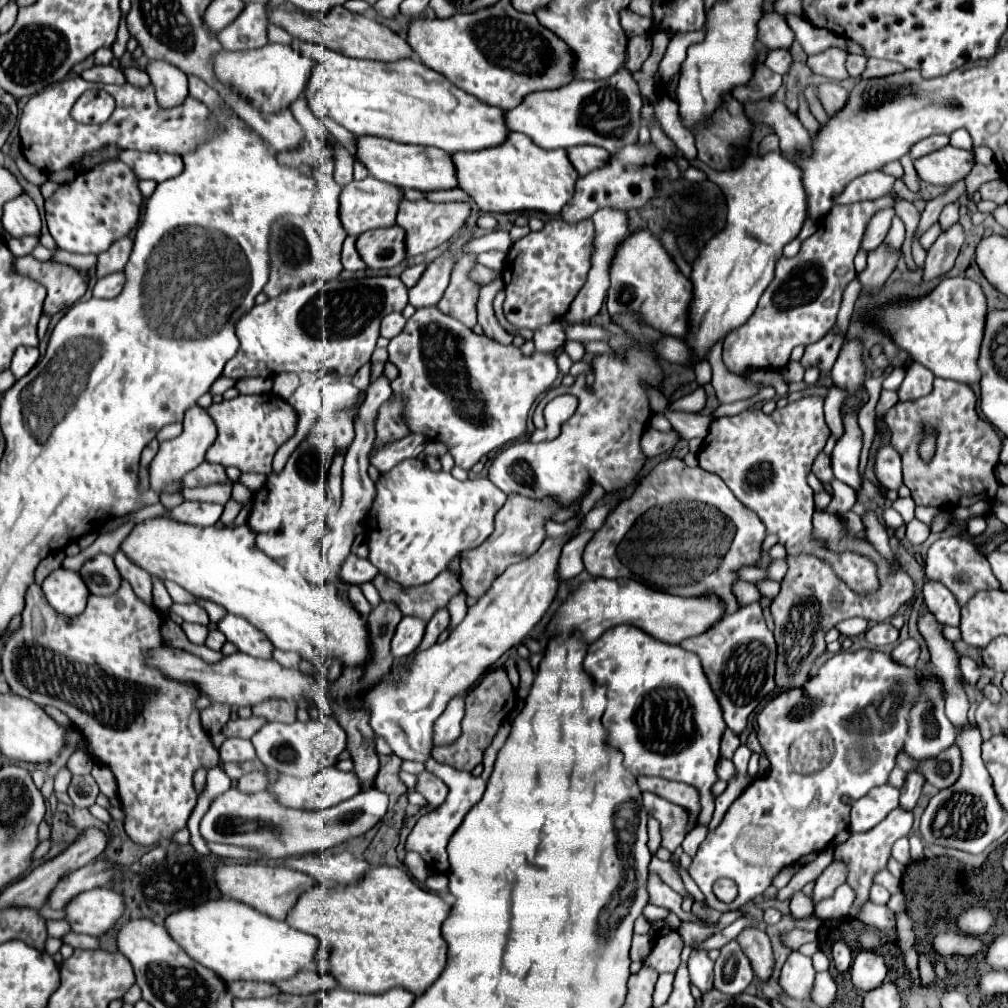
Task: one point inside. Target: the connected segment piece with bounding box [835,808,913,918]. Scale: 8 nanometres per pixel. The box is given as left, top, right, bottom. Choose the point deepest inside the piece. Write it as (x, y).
(867, 853)

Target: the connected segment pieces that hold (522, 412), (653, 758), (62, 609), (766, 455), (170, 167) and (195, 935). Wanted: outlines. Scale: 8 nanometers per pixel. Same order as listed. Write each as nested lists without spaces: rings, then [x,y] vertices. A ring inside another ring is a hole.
[[[427,306],[427,308],[419,308],[409,320],[407,320],[407,326],[403,328],[403,332],[399,336],[395,336],[389,346],[389,362],[393,362],[397,368],[399,368],[399,378],[391,382],[391,388],[393,388],[393,394],[403,394],[407,398],[407,404],[405,404],[405,422],[407,426],[413,430],[413,432],[419,432],[419,434],[425,434],[429,440],[439,440],[443,442],[447,448],[449,448],[449,454],[455,458],[455,464],[465,468],[465,470],[471,470],[473,464],[477,464],[485,454],[493,452],[493,450],[499,450],[503,448],[505,444],[511,444],[515,442],[517,438],[521,438],[525,434],[525,422],[527,422],[527,414],[529,414],[529,408],[533,406],[533,402],[537,400],[539,394],[543,394],[557,378],[559,370],[557,370],[557,364],[555,364],[555,356],[547,358],[547,354],[535,354],[533,356],[523,356],[519,352],[519,348],[515,348],[513,344],[511,346],[503,346],[491,338],[487,338],[485,334],[479,336],[475,334],[473,330],[467,330],[461,322],[457,322],[455,318],[443,314],[441,310],[437,310],[437,306]]]
[[[621,624],[605,630],[601,638],[589,644],[587,656],[583,660],[583,670],[593,678],[597,686],[603,684],[603,690],[607,692],[603,726],[607,730],[607,742],[623,754],[627,772],[633,776],[661,776],[695,786],[701,792],[699,824],[709,824],[715,800],[711,788],[719,780],[715,766],[719,760],[721,736],[727,724],[723,722],[719,702],[715,702],[715,694],[705,680],[707,676],[699,666],[699,658],[695,658],[691,652],[685,652],[681,646],[663,644],[635,626]]]
[[[67,568],[53,570],[43,582],[43,592],[47,602],[59,614],[65,614],[65,616],[81,614],[89,598],[89,590],[81,580],[79,572],[73,572]]]
[[[803,396],[797,402],[789,402],[785,408],[777,408],[769,416],[757,408],[737,416],[715,418],[697,456],[703,470],[717,474],[741,504],[759,514],[767,526],[767,534],[777,534],[779,544],[787,548],[787,554],[813,552],[827,558],[831,566],[835,566],[835,572],[839,572],[853,590],[863,594],[863,590],[875,590],[875,586],[879,586],[875,564],[869,558],[851,552],[831,554],[811,536],[815,504],[807,474],[811,472],[813,460],[823,452],[829,436],[831,430],[823,416],[823,398]]]
[[[125,150],[123,154],[119,154],[119,160],[129,164],[135,170],[137,178],[141,178],[141,180],[163,182],[163,180],[175,178],[179,172],[183,172],[181,156],[167,154],[167,152]]]
[[[219,898],[195,908],[177,910],[165,918],[165,930],[191,960],[213,970],[225,982],[277,982],[291,978],[299,970],[313,968],[317,950],[315,936],[299,932],[287,926],[287,922],[269,918],[231,898]]]

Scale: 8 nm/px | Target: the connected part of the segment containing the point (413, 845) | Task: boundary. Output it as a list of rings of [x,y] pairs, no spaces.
[[[505,720],[503,726],[499,728],[497,736],[493,738],[491,746],[485,750],[485,768],[483,768],[483,774],[481,774],[481,776],[471,776],[469,772],[459,772],[459,770],[455,770],[455,768],[451,768],[451,766],[447,766],[447,764],[441,764],[441,762],[437,762],[437,760],[433,760],[433,758],[429,758],[429,760],[425,762],[427,770],[429,770],[431,774],[435,774],[437,778],[441,778],[441,780],[449,786],[449,796],[447,796],[447,800],[445,800],[439,808],[431,810],[431,812],[427,812],[427,814],[423,814],[423,816],[419,818],[419,822],[415,824],[413,832],[411,832],[409,838],[407,838],[407,846],[405,846],[405,848],[419,852],[421,858],[425,860],[425,864],[427,864],[429,868],[433,868],[433,870],[437,870],[437,872],[441,872],[441,874],[445,874],[445,872],[449,870],[447,850],[445,850],[445,848],[447,848],[447,842],[449,842],[449,838],[453,836],[453,832],[459,828],[459,824],[463,822],[465,814],[473,808],[473,804],[477,804],[477,802],[481,800],[481,796],[483,796],[483,792],[485,792],[485,786],[487,786],[487,780],[489,780],[489,776],[491,776],[491,772],[493,772],[493,764],[495,764],[497,752],[503,748],[503,744],[505,744],[505,740],[507,740],[507,736],[509,736],[509,730],[511,730],[511,724]]]

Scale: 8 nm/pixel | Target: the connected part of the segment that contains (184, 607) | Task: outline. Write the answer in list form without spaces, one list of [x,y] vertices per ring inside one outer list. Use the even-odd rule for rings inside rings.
[[[173,604],[169,608],[169,612],[181,616],[185,622],[197,622],[197,624],[203,624],[203,626],[209,624],[207,612],[197,604]]]

